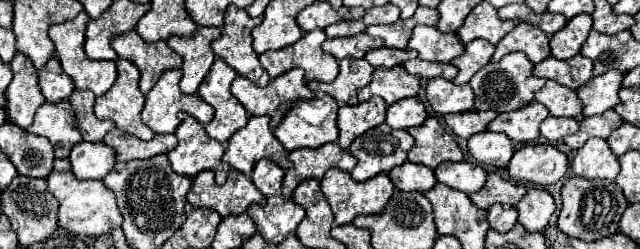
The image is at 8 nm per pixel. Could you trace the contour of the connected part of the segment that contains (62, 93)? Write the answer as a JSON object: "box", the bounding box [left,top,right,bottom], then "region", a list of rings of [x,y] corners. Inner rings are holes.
{"box":[40,57,74,103],"region":[[[52,57],[40,69],[40,89],[48,103],[60,103],[72,95],[74,81],[64,73],[58,57]]]}

